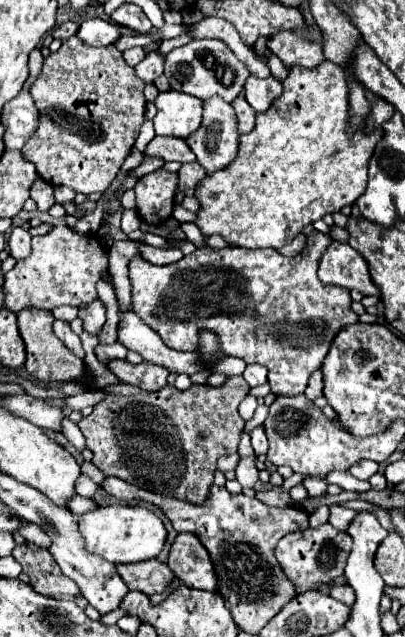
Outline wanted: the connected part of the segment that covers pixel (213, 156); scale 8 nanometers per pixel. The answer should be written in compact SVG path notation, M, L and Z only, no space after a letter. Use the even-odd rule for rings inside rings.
M210 97L202 101L202 123L198 127L198 131L194 131L194 135L186 137L186 143L192 147L198 163L206 169L208 175L212 175L218 169L224 169L226 165L230 165L234 161L234 157L238 155L238 131L236 131L236 113L232 109L230 103L218 99L218 97Z

